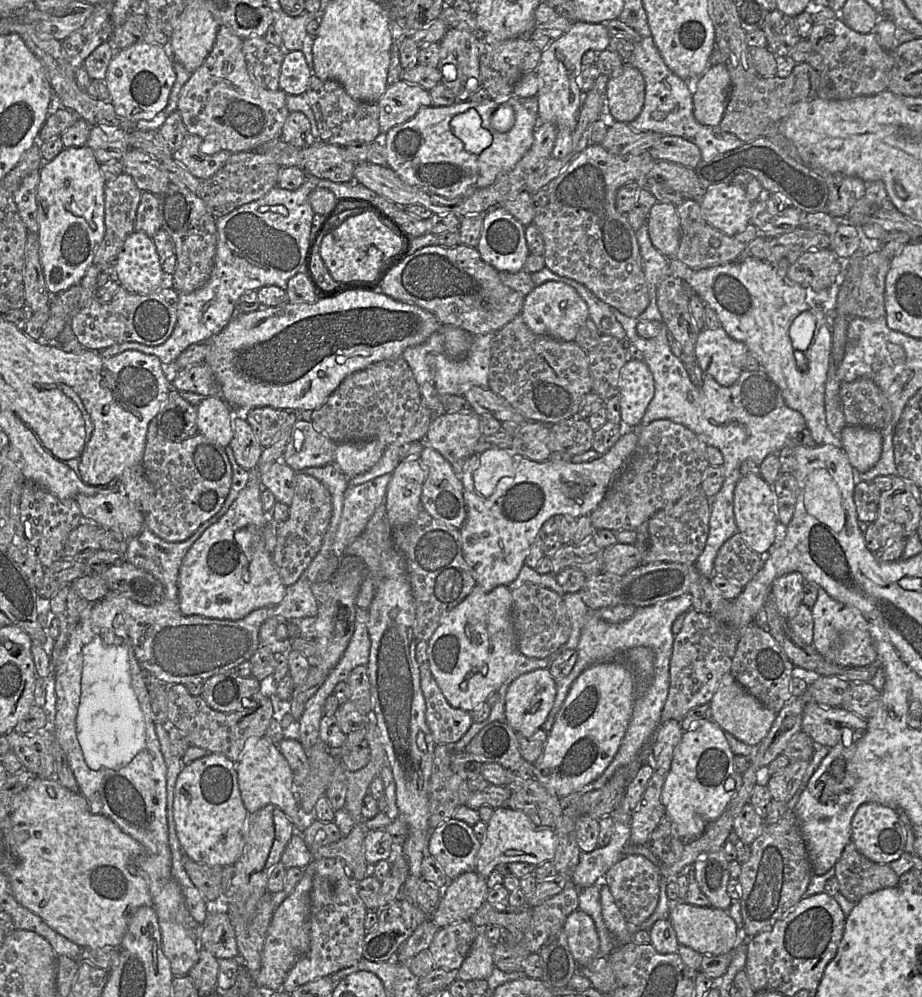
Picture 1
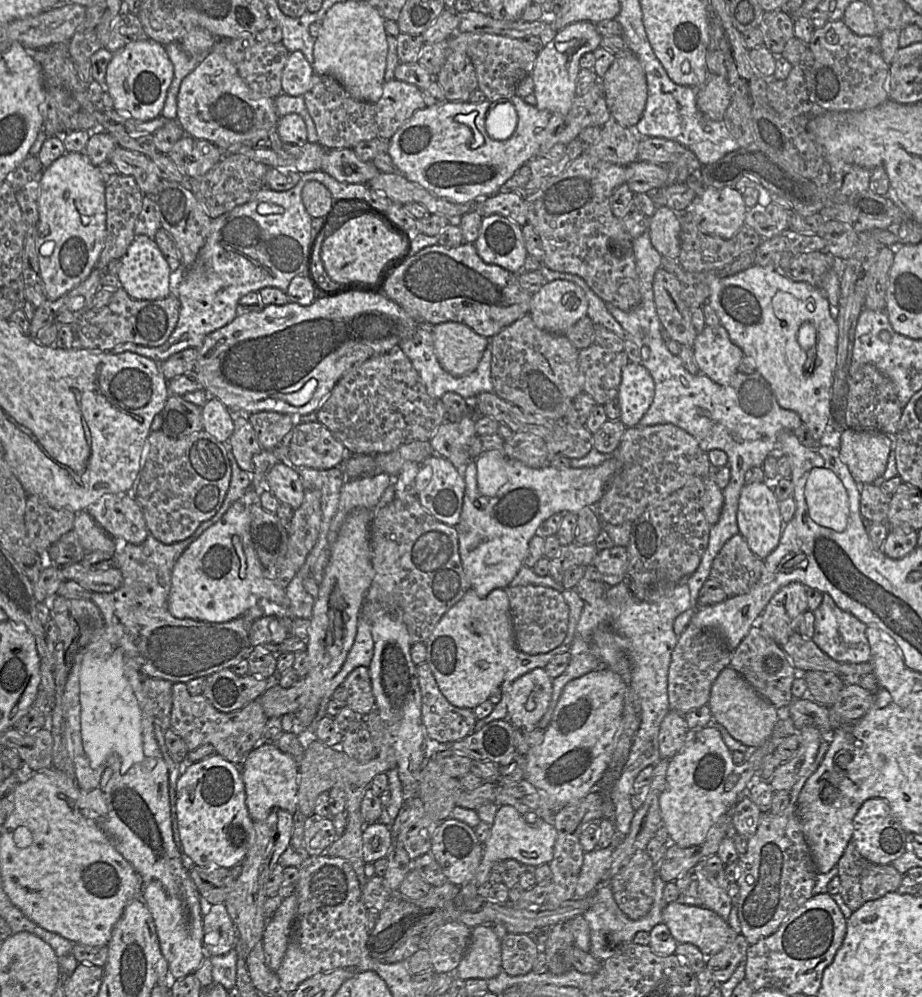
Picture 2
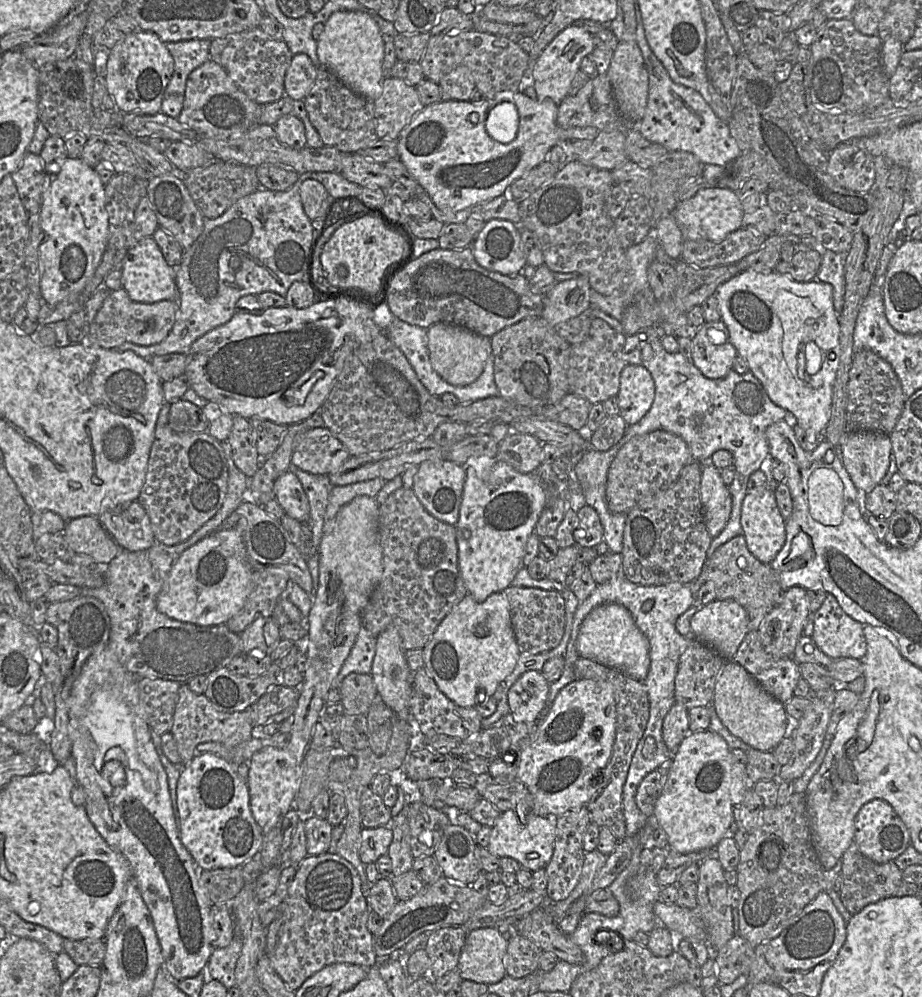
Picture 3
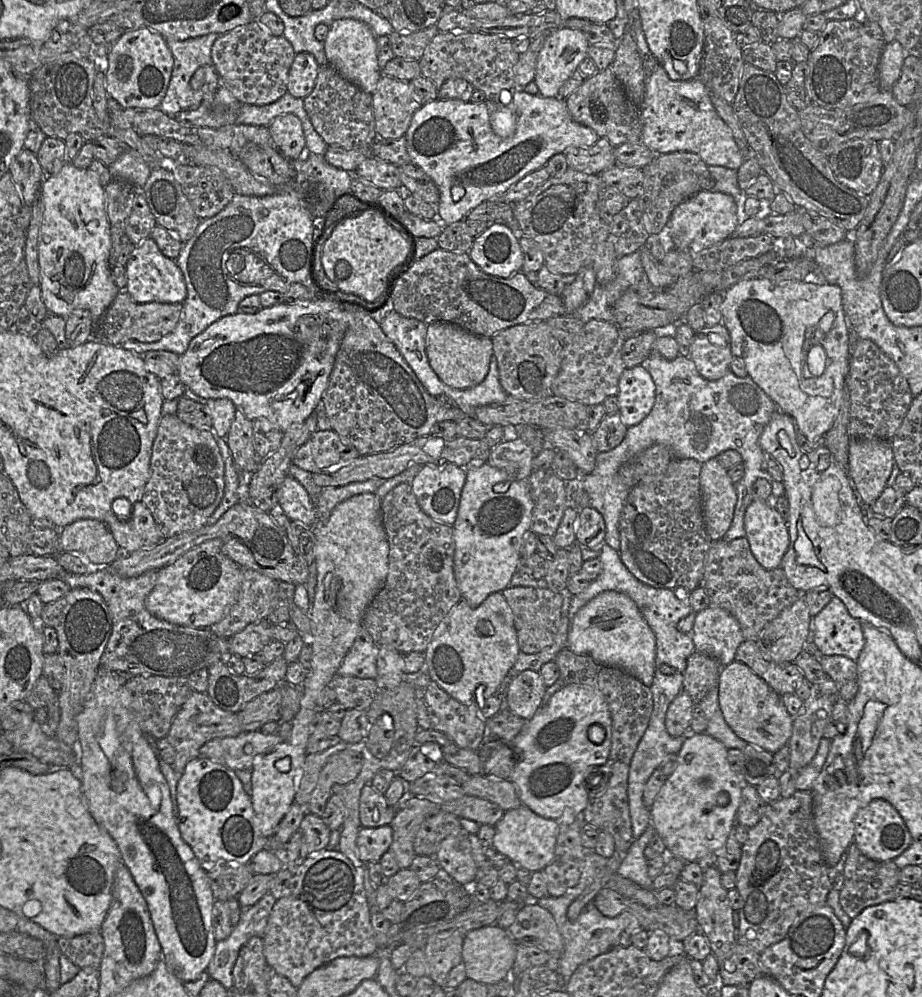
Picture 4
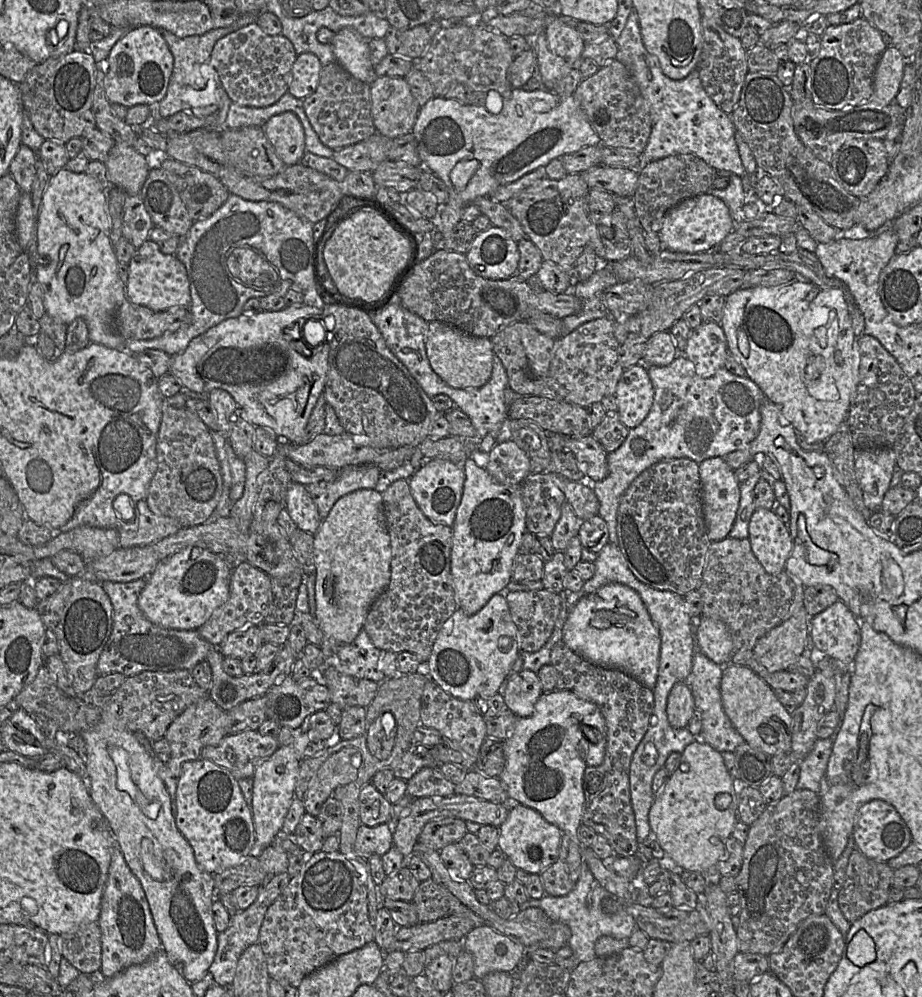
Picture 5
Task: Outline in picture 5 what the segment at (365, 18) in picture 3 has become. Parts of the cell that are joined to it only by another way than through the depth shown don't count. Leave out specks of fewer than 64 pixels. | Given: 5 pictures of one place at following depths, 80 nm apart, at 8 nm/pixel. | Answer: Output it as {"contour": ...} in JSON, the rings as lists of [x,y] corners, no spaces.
{"contour":[[[353,28],[335,33],[331,43],[336,62],[357,80],[371,85],[376,76],[370,60],[368,40]]]}

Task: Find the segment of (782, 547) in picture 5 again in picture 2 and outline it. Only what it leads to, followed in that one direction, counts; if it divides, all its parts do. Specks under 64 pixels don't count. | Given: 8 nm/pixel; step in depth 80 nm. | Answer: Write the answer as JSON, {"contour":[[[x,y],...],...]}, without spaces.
{"contour":[[[769,481],[745,484],[741,490],[737,523],[739,534],[746,540],[750,550],[764,560],[779,544],[785,522],[777,498]]]}

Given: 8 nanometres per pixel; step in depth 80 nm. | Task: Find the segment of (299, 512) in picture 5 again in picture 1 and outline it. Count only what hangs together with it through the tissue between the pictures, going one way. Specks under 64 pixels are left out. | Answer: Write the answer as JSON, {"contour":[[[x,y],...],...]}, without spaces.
{"contour":[[[278,460],[270,465],[264,465],[260,476],[263,487],[269,489],[276,501],[290,505],[294,495],[294,477],[296,472]]]}

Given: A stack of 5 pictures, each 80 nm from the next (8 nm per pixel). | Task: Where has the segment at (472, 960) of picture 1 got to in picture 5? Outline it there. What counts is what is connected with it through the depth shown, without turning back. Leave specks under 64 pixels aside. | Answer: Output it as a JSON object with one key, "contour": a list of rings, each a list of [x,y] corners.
{"contour":[[[478,926],[464,938],[464,949],[474,959],[474,978],[482,980],[488,973],[512,973],[527,960],[526,947],[488,926]]]}

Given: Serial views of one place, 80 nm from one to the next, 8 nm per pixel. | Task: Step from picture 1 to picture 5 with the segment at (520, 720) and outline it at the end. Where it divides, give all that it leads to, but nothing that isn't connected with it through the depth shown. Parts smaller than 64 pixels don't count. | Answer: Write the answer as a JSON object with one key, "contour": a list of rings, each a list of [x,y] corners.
{"contour":[[[526,669],[510,677],[503,689],[507,709],[518,718],[530,717],[542,694],[542,685],[538,675]]]}

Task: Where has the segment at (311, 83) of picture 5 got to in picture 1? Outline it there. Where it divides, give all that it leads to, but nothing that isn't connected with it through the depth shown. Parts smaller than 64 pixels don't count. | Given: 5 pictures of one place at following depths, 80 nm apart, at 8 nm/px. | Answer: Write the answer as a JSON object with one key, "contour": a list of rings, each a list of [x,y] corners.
{"contour":[[[301,51],[287,52],[281,65],[279,88],[287,95],[304,94],[309,86],[311,75]]]}

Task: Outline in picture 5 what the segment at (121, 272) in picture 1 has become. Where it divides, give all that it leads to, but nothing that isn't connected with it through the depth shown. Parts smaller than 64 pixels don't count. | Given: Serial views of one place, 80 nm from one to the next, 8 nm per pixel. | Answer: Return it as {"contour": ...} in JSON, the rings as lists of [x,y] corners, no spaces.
{"contour":[[[148,239],[136,249],[129,265],[126,298],[136,305],[153,311],[164,311],[173,307],[189,308],[190,286],[184,264],[173,254],[164,254],[157,243]]]}

